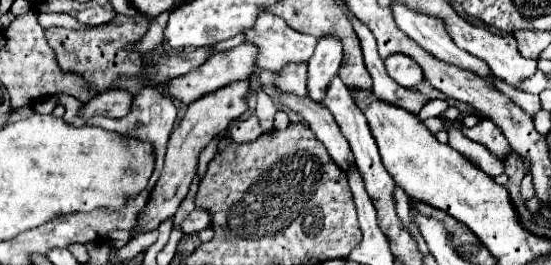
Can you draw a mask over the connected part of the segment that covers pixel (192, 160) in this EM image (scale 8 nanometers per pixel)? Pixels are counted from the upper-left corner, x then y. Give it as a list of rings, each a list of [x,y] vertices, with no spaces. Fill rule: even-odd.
[[[247,79],[233,81],[233,83],[225,85],[223,89],[207,93],[189,105],[185,117],[181,119],[181,123],[175,127],[175,131],[169,137],[167,153],[165,153],[165,165],[163,165],[161,177],[159,177],[159,181],[151,193],[149,207],[145,207],[145,219],[147,221],[145,221],[145,225],[141,225],[141,231],[157,229],[161,221],[165,221],[177,213],[181,201],[189,193],[189,185],[191,185],[193,177],[197,175],[197,163],[199,163],[201,151],[207,147],[207,143],[213,141],[213,137],[221,135],[235,117],[239,117],[241,113],[247,111],[245,95],[249,91],[251,91],[251,85]]]

